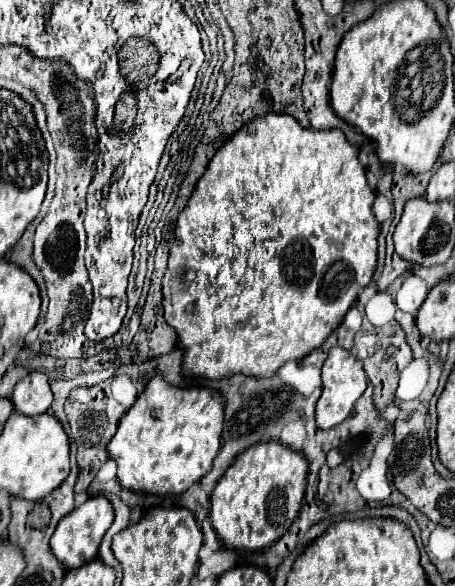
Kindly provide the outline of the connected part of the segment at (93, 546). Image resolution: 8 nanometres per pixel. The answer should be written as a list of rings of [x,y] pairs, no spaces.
[[[105,496],[89,498],[85,504],[81,504],[79,508],[75,508],[67,516],[63,516],[63,520],[59,520],[59,524],[51,536],[53,556],[65,566],[65,570],[73,570],[73,568],[81,568],[83,564],[89,564],[91,560],[97,558],[101,538],[105,536],[105,532],[109,530],[111,524],[113,524],[111,502]]]

